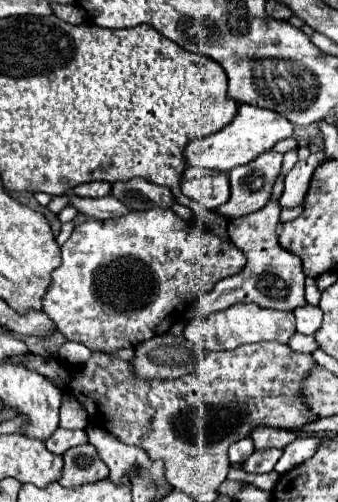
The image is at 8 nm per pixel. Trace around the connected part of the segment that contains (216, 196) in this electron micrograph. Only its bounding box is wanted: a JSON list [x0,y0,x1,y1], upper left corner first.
[180,174,230,210]

